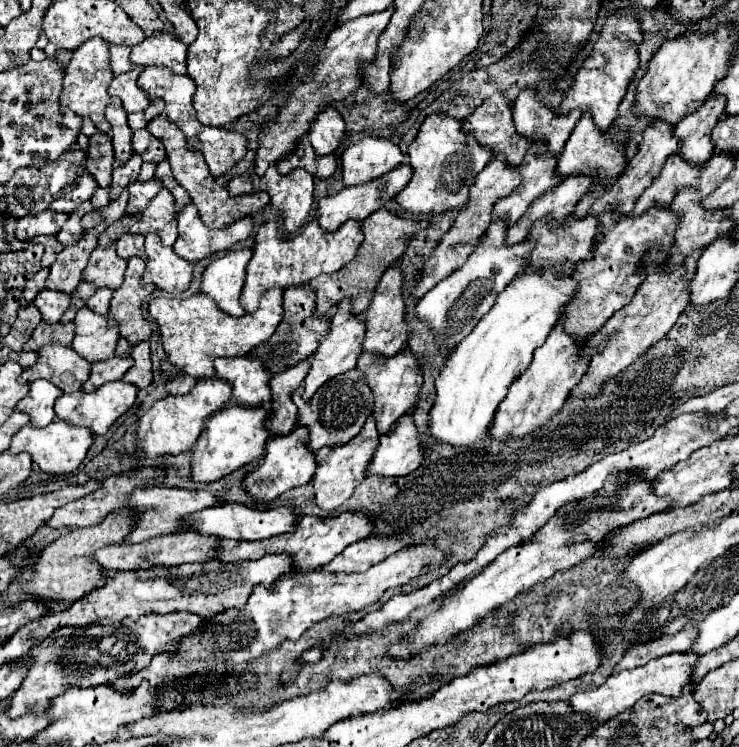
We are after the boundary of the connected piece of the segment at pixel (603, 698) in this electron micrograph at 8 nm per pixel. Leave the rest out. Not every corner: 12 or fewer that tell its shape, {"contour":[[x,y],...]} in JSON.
{"contour":[[667,654],[621,670],[567,702],[603,724],[645,694],[679,696],[697,656]]}

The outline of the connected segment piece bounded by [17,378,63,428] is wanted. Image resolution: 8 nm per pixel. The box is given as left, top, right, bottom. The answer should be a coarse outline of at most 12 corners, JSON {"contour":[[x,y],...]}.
{"contour":[[35,380],[17,410],[43,428],[57,416],[53,404],[63,390]]}

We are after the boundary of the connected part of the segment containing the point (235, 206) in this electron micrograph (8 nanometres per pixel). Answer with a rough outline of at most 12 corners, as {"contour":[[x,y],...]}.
{"contour":[[167,116],[147,130],[163,142],[173,176],[209,228],[269,204],[267,192],[231,198],[201,152]]}

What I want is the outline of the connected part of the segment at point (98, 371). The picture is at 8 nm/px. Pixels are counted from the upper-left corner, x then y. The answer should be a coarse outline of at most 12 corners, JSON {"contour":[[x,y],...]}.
{"contour":[[113,356],[93,364],[89,384],[99,388],[121,380],[131,356]]}

